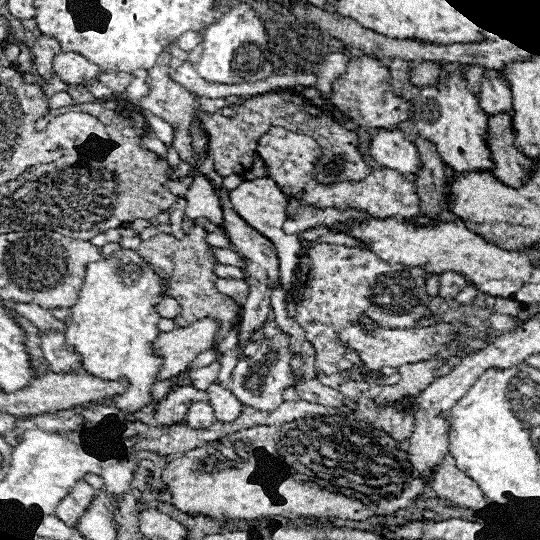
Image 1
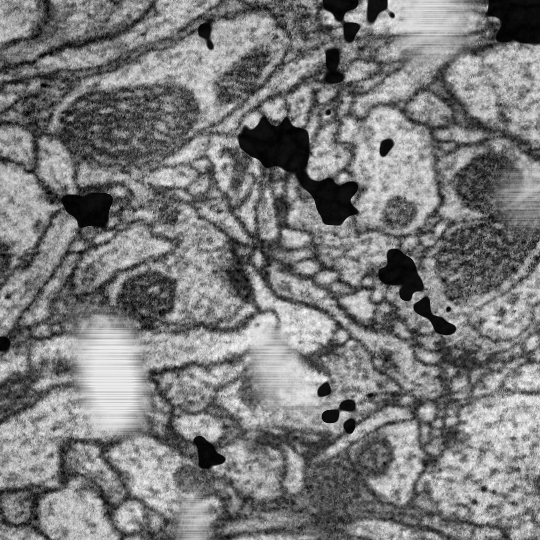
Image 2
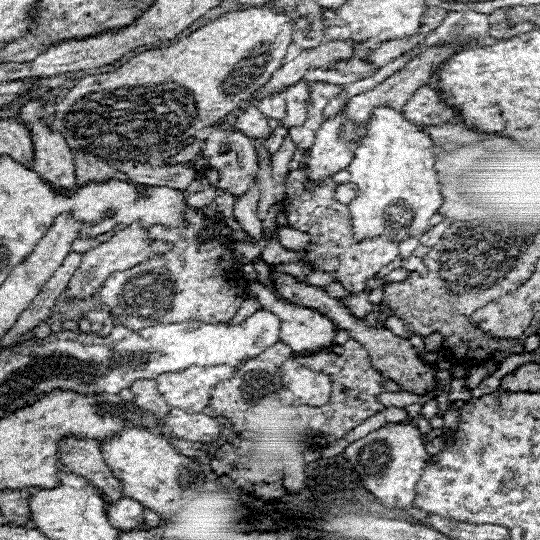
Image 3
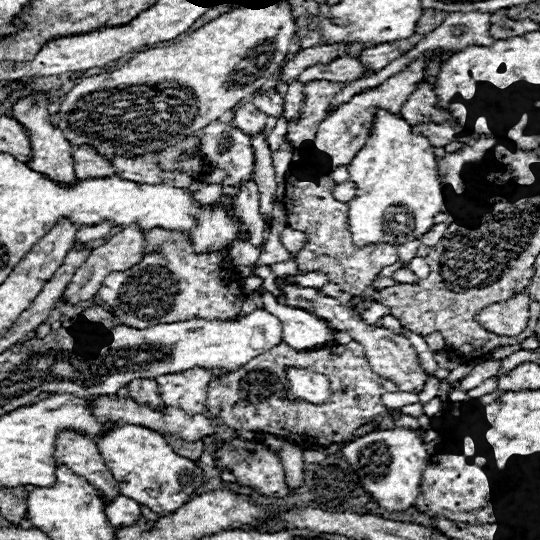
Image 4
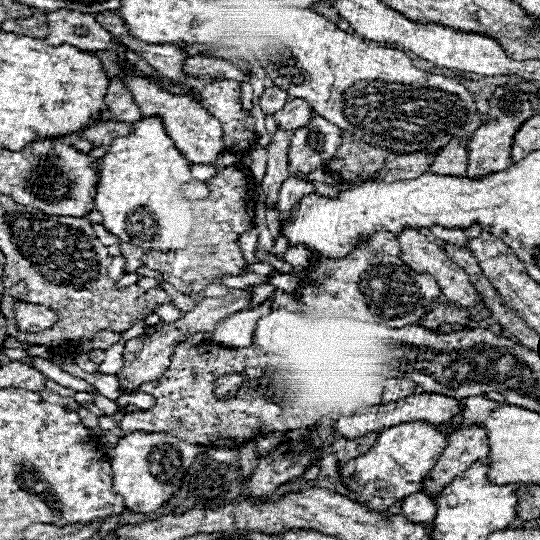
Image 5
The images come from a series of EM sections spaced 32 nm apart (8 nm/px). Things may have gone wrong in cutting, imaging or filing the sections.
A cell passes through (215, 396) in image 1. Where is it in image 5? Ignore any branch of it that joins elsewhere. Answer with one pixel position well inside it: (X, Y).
(295, 114)

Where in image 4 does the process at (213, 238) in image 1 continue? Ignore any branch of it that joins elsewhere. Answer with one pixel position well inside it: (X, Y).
(315, 279)

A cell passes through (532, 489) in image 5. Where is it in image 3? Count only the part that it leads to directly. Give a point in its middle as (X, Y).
(15, 505)

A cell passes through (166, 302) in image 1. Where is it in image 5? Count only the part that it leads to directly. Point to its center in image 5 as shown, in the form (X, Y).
(194, 191)

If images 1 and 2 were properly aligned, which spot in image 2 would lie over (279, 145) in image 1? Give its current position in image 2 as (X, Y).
(312, 388)

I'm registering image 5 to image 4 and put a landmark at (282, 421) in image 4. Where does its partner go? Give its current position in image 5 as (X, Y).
(257, 421)

